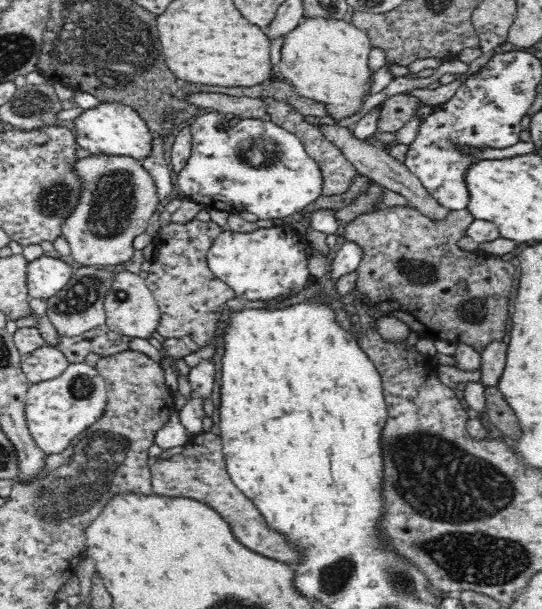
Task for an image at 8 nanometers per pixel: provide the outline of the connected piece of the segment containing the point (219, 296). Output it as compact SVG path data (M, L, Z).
M193 219L186 224L163 226L154 236L152 243L157 249L157 261L151 264L145 280L159 305L161 318L156 331L162 338L191 334L198 348L205 348L217 334L217 308L223 308L227 300L236 297L235 291L211 272L207 262L208 251L222 230L213 221Z

